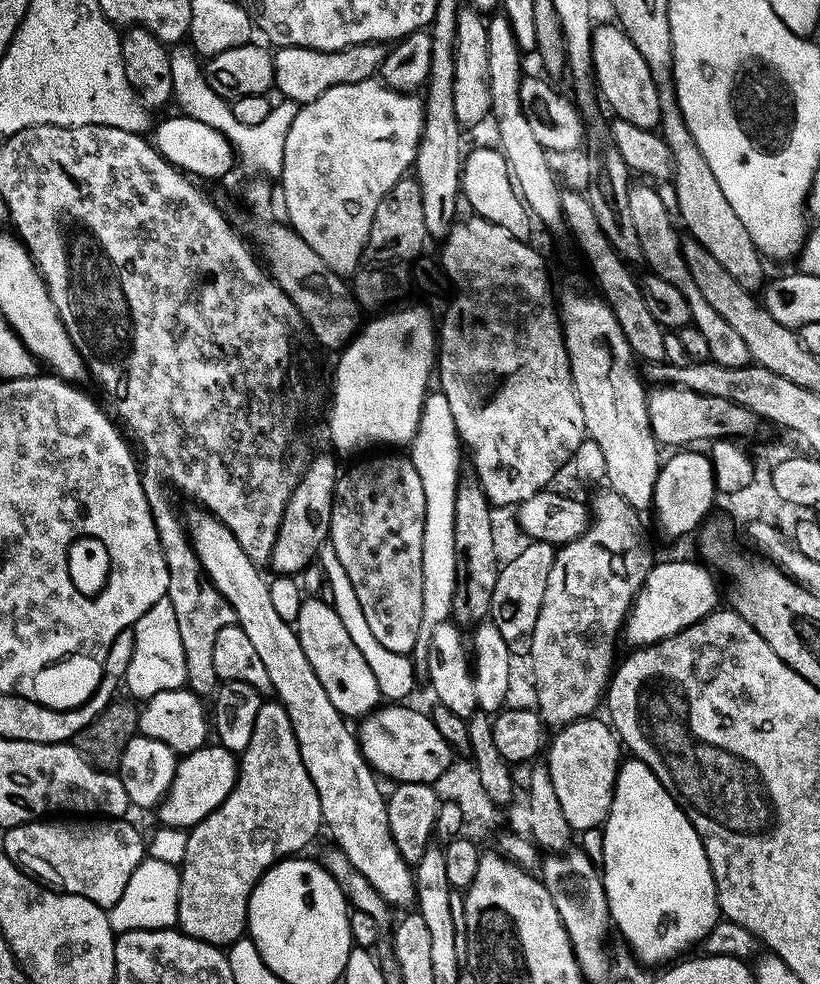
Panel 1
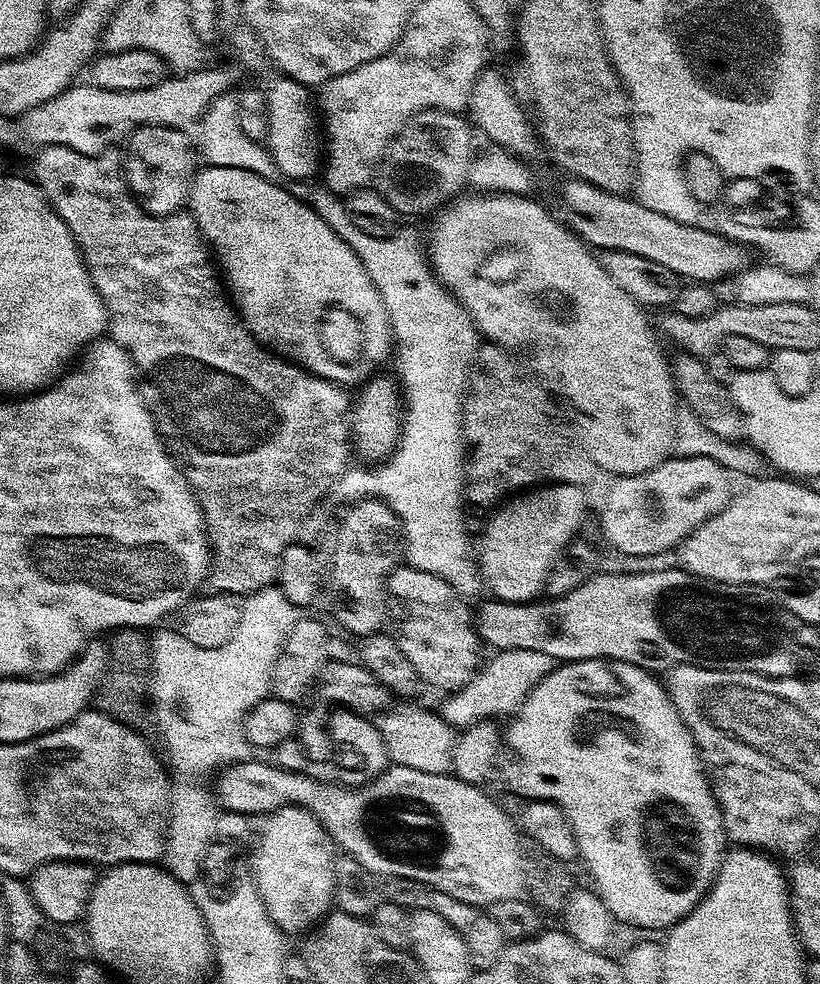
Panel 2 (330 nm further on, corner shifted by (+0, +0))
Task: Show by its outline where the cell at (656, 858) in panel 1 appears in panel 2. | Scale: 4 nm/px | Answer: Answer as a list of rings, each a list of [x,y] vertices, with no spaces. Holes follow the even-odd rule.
[[[570,660],[554,667],[546,674],[527,698],[522,701],[518,711],[508,721],[508,732],[502,736],[502,759],[499,771],[504,771],[504,780],[525,801],[552,801],[564,812],[576,839],[576,850],[579,859],[584,859],[588,872],[592,875],[594,891],[606,902],[609,910],[623,924],[633,924],[641,930],[661,928],[667,930],[695,910],[697,904],[704,899],[720,870],[722,853],[725,851],[726,837],[724,819],[720,813],[720,803],[712,793],[709,773],[700,758],[694,738],[690,730],[682,722],[678,710],[668,696],[667,687],[655,680],[653,673],[646,668],[639,668],[630,662],[621,660]]]

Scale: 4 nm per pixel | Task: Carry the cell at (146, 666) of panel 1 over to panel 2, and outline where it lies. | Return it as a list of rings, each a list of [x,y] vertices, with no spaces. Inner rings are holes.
[[[273,586],[243,597],[238,630],[234,630],[230,642],[217,648],[194,646],[194,642],[186,642],[186,638],[182,638],[179,630],[151,633],[150,687],[152,707],[156,709],[158,736],[159,739],[164,739],[164,744],[168,747],[167,759],[170,764],[172,759],[177,774],[188,783],[181,786],[180,792],[171,793],[168,805],[168,835],[164,838],[162,857],[163,867],[182,885],[192,886],[196,879],[198,881],[201,879],[204,859],[210,846],[217,839],[216,823],[221,809],[209,785],[207,788],[206,785],[200,784],[200,780],[206,779],[208,775],[211,777],[217,770],[223,770],[230,764],[238,764],[253,755],[254,749],[244,733],[244,719],[255,704],[262,702],[269,695],[274,662],[297,619],[298,608],[287,600],[279,587]]]

